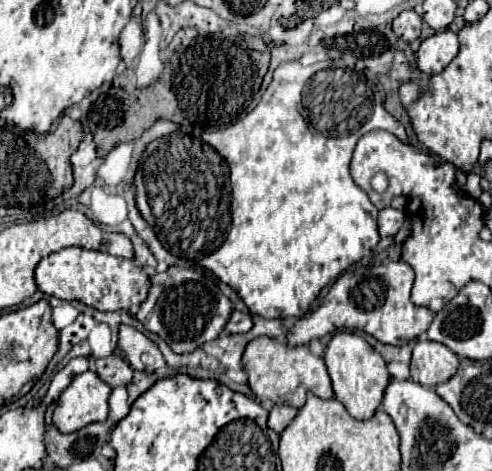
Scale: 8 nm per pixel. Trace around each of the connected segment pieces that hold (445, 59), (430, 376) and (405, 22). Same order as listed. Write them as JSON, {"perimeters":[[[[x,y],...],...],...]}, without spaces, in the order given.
{"perimeters":[[[[450,29],[438,31],[424,39],[416,57],[424,73],[440,73],[458,55],[458,35]]],[[[418,339],[412,351],[410,377],[426,387],[436,387],[442,381],[448,381],[458,369],[458,357],[446,349],[446,345]]],[[[406,9],[402,11],[394,23],[392,23],[392,31],[402,39],[402,41],[416,41],[420,37],[420,29],[422,29],[422,15],[416,11],[416,9]]]]}

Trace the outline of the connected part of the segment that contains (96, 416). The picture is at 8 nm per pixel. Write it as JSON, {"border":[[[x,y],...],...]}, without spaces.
{"border":[[[94,371],[80,373],[56,401],[52,413],[54,427],[60,433],[74,433],[94,421],[104,421],[108,417],[110,391]]]}

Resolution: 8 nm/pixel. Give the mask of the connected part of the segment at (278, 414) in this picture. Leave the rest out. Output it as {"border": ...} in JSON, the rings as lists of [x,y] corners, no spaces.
{"border":[[[274,405],[270,409],[270,419],[268,419],[268,427],[276,433],[282,433],[284,427],[296,417],[298,409],[290,407],[290,405]]]}

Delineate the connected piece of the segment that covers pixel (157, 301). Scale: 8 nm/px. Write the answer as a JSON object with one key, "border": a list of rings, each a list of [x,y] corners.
{"border":[[[170,267],[156,283],[158,285],[150,289],[148,299],[140,305],[136,317],[150,333],[160,335],[174,353],[192,353],[224,331],[224,325],[232,313],[232,301],[218,289],[212,277],[196,269]]]}

